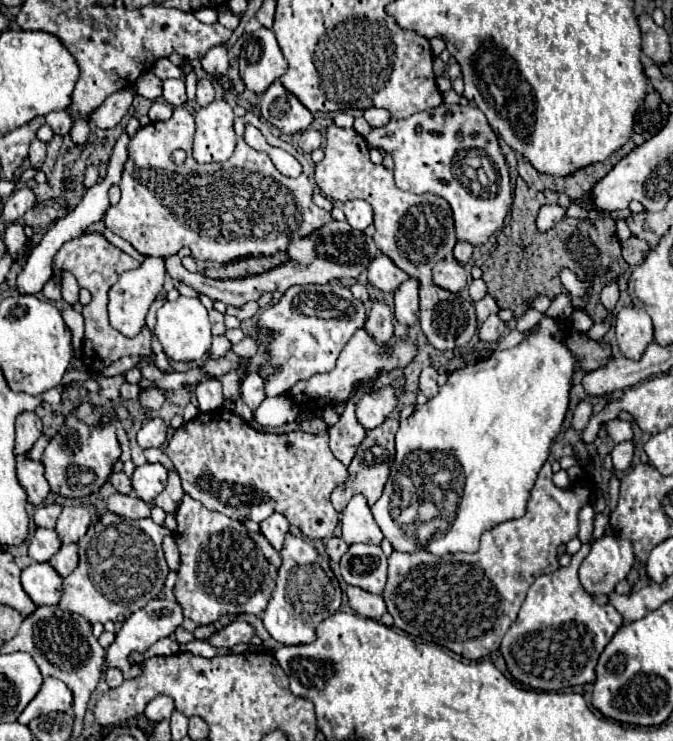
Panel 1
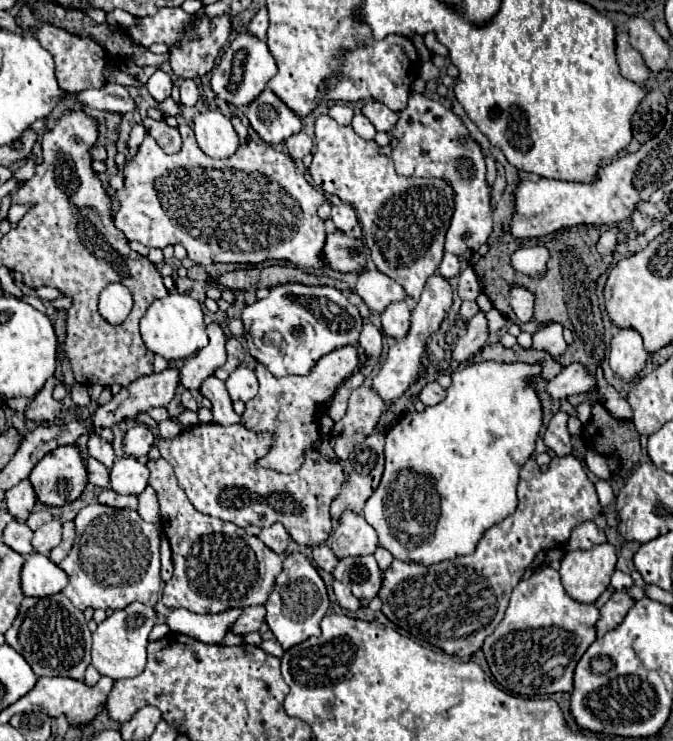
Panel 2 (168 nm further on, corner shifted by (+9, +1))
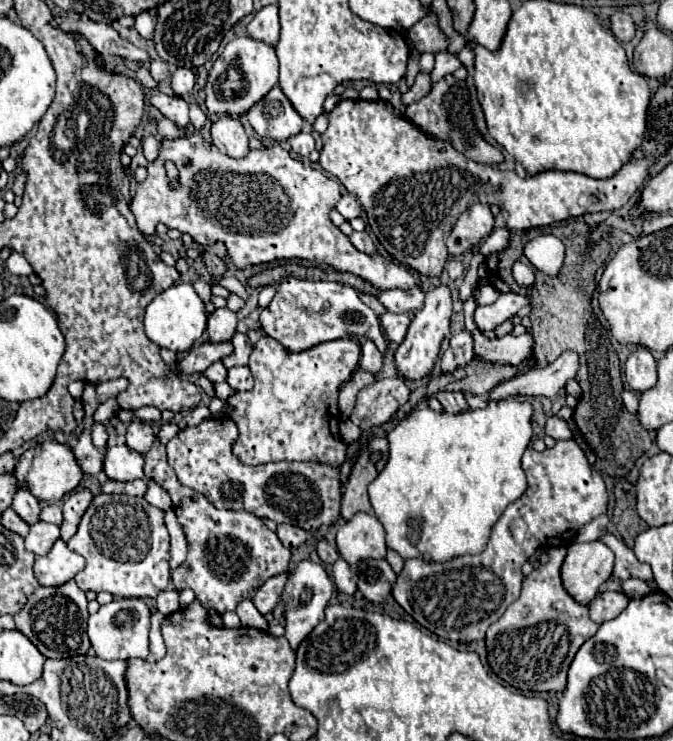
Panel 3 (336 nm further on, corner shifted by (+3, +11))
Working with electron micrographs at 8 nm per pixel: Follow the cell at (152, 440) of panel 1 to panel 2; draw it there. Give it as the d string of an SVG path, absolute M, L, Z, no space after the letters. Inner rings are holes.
M134 424L124 434L124 452L134 458L142 458L154 444L154 436L144 424Z

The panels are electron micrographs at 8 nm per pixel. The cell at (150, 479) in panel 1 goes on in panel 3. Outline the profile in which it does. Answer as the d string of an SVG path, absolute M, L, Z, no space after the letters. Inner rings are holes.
M110 446L104 456L104 472L110 480L130 482L144 478L144 456L130 446Z

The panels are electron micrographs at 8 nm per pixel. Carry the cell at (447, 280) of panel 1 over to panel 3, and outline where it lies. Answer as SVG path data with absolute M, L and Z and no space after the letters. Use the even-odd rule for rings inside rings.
M446 284L430 288L426 292L424 306L418 312L414 312L414 318L412 318L412 324L408 328L404 342L394 352L394 366L398 370L398 376L402 376L404 380L416 382L430 374L430 370L438 358L440 344L450 330L450 316L452 316L452 290Z

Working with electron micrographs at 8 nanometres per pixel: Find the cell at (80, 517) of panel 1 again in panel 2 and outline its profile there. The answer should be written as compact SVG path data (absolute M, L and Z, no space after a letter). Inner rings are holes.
M52 520L44 526L40 526L34 536L32 536L32 548L34 552L38 554L50 554L52 548L56 548L60 544L60 526L62 526L62 520Z

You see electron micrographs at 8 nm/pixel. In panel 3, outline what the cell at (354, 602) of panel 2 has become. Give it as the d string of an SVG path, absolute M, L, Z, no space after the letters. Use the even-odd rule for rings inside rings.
M338 558L336 564L334 564L332 568L334 568L334 582L336 582L338 590L344 592L344 594L354 594L354 592L358 590L358 586L356 586L354 580L352 580L352 574L350 574L350 566L348 566L348 562L342 560L342 558Z

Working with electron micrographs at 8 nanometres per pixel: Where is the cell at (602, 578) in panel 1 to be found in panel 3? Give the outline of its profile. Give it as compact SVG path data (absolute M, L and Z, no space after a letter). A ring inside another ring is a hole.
M600 540L570 544L562 564L562 584L580 604L588 604L612 576L614 552Z

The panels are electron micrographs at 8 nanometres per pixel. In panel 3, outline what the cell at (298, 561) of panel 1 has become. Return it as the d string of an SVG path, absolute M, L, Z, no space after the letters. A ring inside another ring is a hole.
M302 560L294 568L294 572L288 574L288 582L282 592L282 602L284 602L284 618L286 618L286 640L290 642L290 646L294 650L316 628L316 624L322 622L322 616L330 602L332 592L334 592L334 586L332 586L328 574L316 562Z

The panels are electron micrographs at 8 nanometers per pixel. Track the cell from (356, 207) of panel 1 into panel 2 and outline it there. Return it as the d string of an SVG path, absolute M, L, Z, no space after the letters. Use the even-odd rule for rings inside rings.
M340 204L340 206L332 206L332 222L336 224L338 230L350 232L358 224L358 218L350 204Z

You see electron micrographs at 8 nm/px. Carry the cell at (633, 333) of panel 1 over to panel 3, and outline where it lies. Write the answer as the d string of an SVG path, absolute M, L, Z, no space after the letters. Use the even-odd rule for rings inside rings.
M634 346L624 362L626 380L632 390L644 392L656 384L656 360L652 352L644 346Z

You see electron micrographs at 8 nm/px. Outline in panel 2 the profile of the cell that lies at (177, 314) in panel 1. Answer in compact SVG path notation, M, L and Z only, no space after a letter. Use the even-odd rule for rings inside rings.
M172 292L170 296L162 300L154 300L146 314L140 320L140 336L148 350L154 354L166 358L166 360L184 360L192 354L196 354L200 348L208 344L208 336L204 332L204 314L200 310L200 304L188 296Z

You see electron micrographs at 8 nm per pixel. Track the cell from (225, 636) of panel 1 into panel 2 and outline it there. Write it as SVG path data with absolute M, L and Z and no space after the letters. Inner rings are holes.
M248 606L248 608L244 608L242 616L236 620L232 630L242 634L242 636L248 632L256 632L260 628L260 624L264 622L264 616L266 616L264 606Z

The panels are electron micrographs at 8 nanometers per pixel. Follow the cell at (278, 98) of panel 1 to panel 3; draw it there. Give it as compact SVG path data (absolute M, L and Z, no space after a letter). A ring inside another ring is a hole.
M274 86L260 102L248 110L248 120L260 138L288 140L304 126L304 118L294 110L280 86Z

